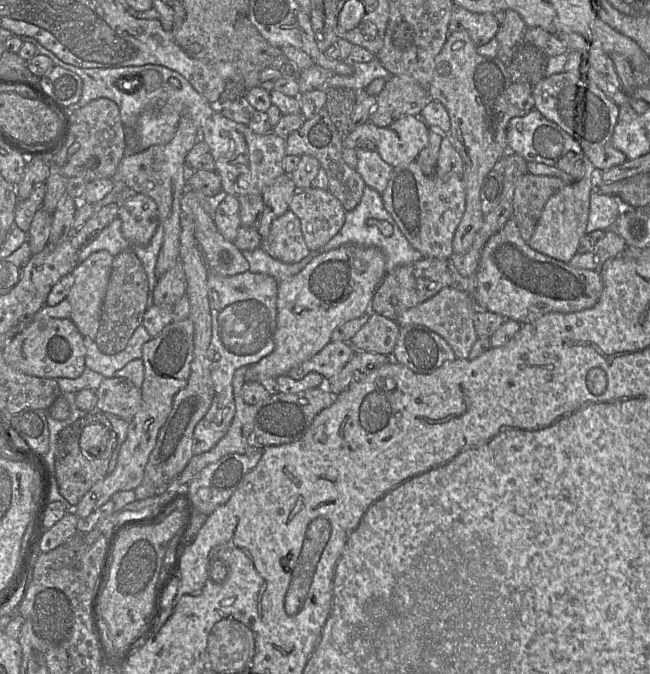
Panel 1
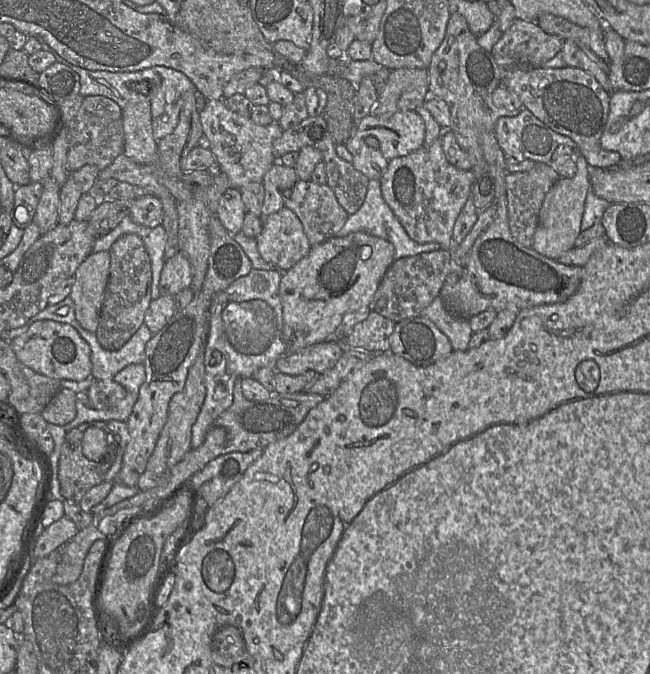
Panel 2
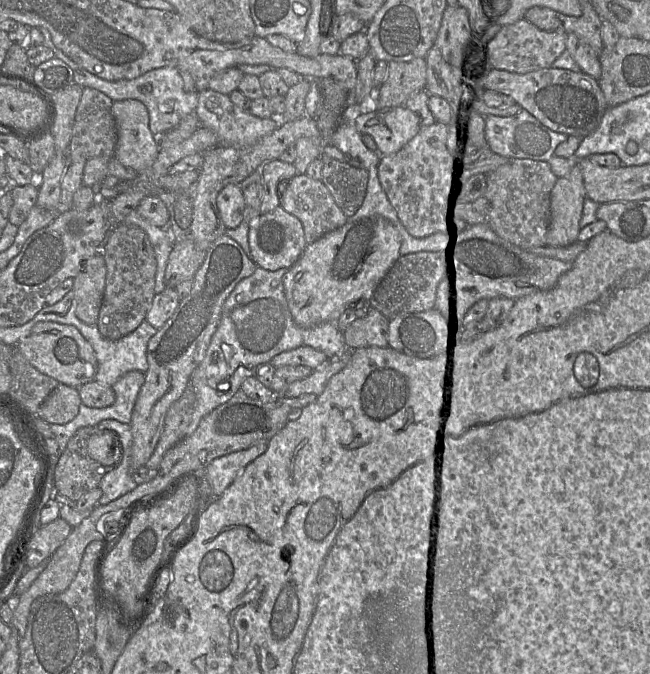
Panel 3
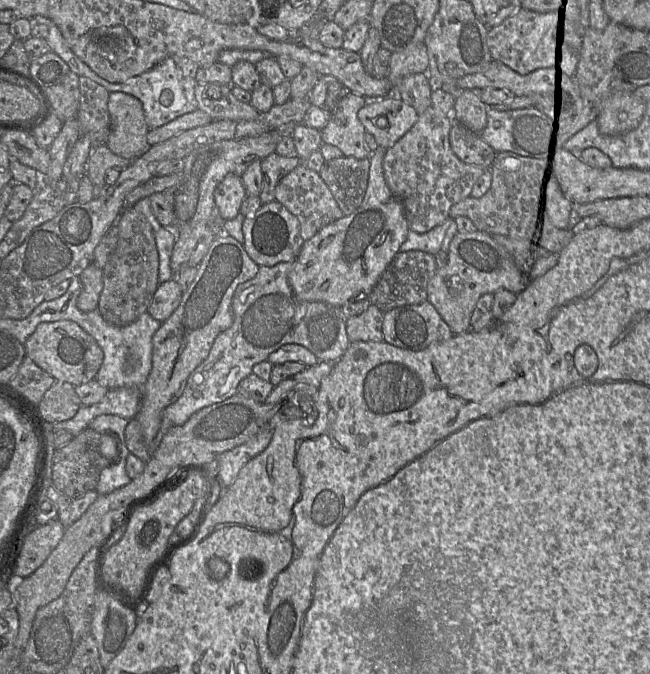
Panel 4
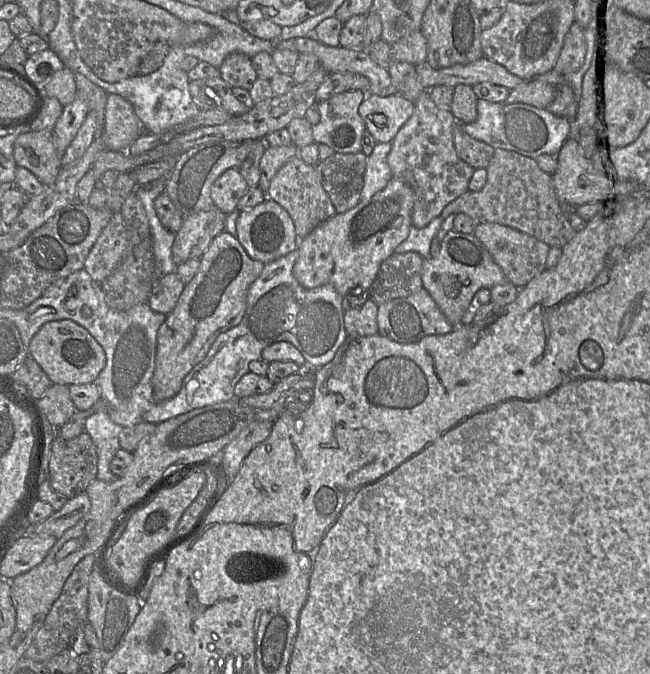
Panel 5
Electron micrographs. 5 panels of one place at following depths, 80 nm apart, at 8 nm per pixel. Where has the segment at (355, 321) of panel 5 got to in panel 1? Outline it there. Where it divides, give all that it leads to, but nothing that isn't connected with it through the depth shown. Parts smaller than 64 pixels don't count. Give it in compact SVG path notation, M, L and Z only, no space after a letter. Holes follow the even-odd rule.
M371 313L368 321L349 343L355 351L391 355L397 343L399 330L400 327L395 321Z

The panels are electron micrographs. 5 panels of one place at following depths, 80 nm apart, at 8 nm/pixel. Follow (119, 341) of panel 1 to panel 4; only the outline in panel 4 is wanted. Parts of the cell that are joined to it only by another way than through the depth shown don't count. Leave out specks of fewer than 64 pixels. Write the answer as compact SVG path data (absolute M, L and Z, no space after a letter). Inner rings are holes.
M134 206L122 211L116 225L118 240L103 268L103 289L97 310L107 323L126 326L148 312L159 285L159 254L150 223Z

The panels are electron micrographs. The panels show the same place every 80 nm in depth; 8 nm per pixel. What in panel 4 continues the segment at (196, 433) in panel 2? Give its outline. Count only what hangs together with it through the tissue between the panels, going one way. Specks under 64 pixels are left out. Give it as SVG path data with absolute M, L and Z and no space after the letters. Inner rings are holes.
M281 262L271 267L260 266L254 278L236 288L232 299L234 316L232 325L215 338L206 359L190 374L181 396L163 410L162 419L171 421L173 426L180 426L198 410L237 394L238 384L253 373L253 366L266 361L271 353L283 345L301 345L321 362L335 363L344 355L351 342L346 333L341 308L324 302L306 302L297 299L288 282L288 274L293 267L294 262Z

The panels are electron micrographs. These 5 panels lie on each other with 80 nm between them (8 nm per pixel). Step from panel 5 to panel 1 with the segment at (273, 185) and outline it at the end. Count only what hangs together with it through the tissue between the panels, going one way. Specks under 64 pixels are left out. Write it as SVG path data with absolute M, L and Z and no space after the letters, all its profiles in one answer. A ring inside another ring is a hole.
M313 186L305 189L296 187L289 210L300 220L310 251L321 249L341 230L347 212L329 190Z

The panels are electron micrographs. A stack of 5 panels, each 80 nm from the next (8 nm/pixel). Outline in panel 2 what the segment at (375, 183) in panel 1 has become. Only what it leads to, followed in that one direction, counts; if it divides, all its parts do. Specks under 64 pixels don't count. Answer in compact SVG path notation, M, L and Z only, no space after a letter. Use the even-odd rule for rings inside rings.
M351 136L345 147L353 156L352 165L369 180L380 180L387 170L389 161L384 158L379 149L368 147L364 140Z

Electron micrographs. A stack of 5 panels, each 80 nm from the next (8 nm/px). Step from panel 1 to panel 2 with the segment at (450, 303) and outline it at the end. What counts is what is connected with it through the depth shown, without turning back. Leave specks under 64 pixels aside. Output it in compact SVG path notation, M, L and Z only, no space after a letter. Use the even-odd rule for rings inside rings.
M440 296L426 307L419 316L432 321L436 327L444 333L451 342L455 351L466 351L473 334L469 321L450 314Z

